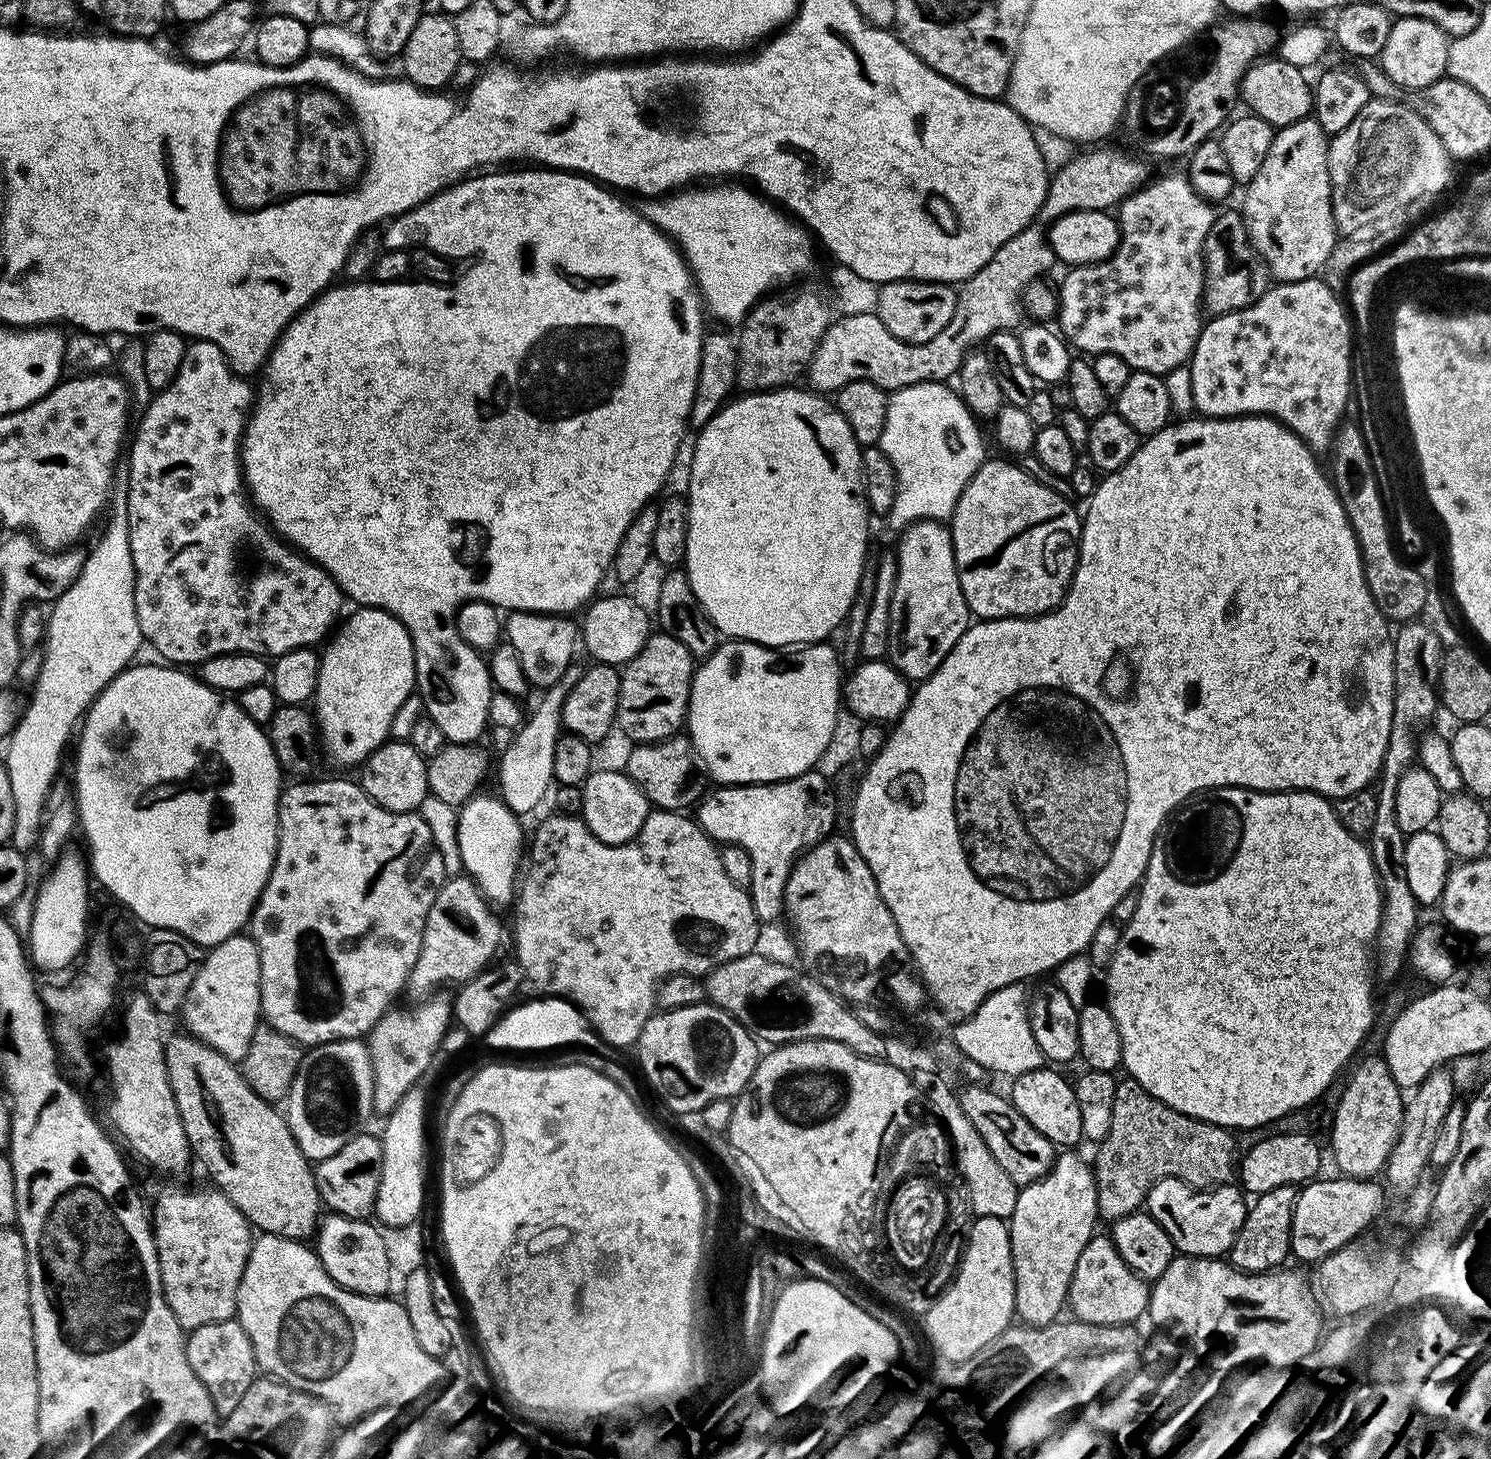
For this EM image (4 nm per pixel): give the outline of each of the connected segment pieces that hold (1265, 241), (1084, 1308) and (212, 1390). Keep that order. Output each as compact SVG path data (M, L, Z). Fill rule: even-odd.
M1314 118L1299 120L1290 126L1279 129L1274 138L1274 142L1270 146L1270 154L1266 154L1266 162L1262 162L1262 170L1258 170L1258 174L1254 174L1254 178L1246 186L1245 192L1248 193L1244 196L1242 215L1244 217L1244 225L1248 227L1248 236L1252 240L1252 245L1256 247L1256 253L1259 254L1262 259L1264 259L1264 263L1268 265L1269 273L1271 273L1277 281L1285 284L1298 282L1299 280L1313 279L1313 277L1323 269L1326 258L1330 258L1330 250L1334 250L1334 246L1338 239L1336 219L1332 213L1332 183L1330 182L1330 170L1328 169L1329 139L1329 133L1324 132L1320 123Z
M1096 1234L1086 1242L1085 1249L1078 1257L1066 1304L1070 1310L1072 1307L1071 1315L1082 1323L1135 1325L1139 1316L1143 1317L1147 1313L1149 1291L1149 1281L1122 1262L1122 1254L1118 1254L1114 1242L1107 1235Z
M233 1318L226 1322L210 1322L206 1326L198 1326L187 1333L184 1345L186 1346L186 1362L190 1362L190 1370L198 1374L198 1382L206 1386L210 1398L214 1402L217 1417L223 1418L234 1414L238 1402L246 1390L258 1379L258 1369L254 1358L254 1346L250 1346L250 1338L246 1338L246 1330L242 1330L239 1320Z

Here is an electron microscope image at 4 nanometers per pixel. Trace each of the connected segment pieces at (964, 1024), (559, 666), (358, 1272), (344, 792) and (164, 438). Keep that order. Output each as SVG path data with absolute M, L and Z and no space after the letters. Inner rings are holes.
M1024 984L1002 986L1002 990L991 992L982 1006L978 1006L978 1010L957 1023L960 1025L956 1028L954 1043L964 1058L972 1059L985 1073L996 1071L1007 1078L1015 1078L1045 1063L1043 1054L1038 1050L1038 1042L1034 1042L1034 1034L1030 1030L1024 990Z
M513 612L507 613L502 624L502 632L506 643L514 646L514 654L518 654L518 662L526 674L529 685L533 689L547 690L556 685L563 672L573 663L576 648L578 652L578 628L571 624L564 614L547 612Z
M336 1213L325 1215L316 1231L314 1250L323 1268L344 1289L363 1296L385 1296L389 1293L388 1259L382 1233L371 1221L346 1218Z
M355 779L308 780L305 784L292 784L289 788L287 785L281 791L278 802L276 861L272 863L272 872L262 894L256 899L256 907L250 917L250 935L260 955L260 1011L263 1023L294 1038L301 1046L367 1037L385 1012L397 1003L396 995L405 991L414 962L418 962L426 914L430 914L430 906L434 906L434 898L445 879L443 858L432 841L430 826L416 812L391 812L378 806Z
M193 339L182 358L182 366L178 366L174 382L159 389L143 409L144 417L136 428L136 437L133 440L131 437L130 447L126 452L130 554L136 572L134 610L143 639L148 644L152 643L153 650L158 655L165 656L160 658L172 666L188 666L184 664L199 666L205 660L231 652L249 652L255 656L275 658L295 648L319 645L319 640L323 641L329 635L328 627L332 623L335 625L341 619L340 607L346 604L346 597L334 582L332 575L317 564L313 564L307 556L297 552L291 544L281 540L242 491L245 483L240 466L240 441L244 438L244 425L248 423L250 409L254 403L254 388L248 384L251 383L246 382L245 377L237 376L233 372L227 358L224 357L224 352L218 350L213 340Z

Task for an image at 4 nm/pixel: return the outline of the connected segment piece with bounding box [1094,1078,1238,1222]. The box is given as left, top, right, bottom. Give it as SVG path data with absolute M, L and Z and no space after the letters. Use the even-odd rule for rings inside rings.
M1131 1078L1121 1079L1116 1085L1110 1134L1099 1141L1097 1148L1100 1148L1094 1161L1097 1210L1099 1219L1105 1222L1137 1211L1159 1180L1181 1180L1193 1190L1207 1190L1225 1183L1216 1172L1208 1172L1208 1168L1216 1168L1216 1164L1208 1164L1208 1152L1216 1152L1220 1164L1228 1164L1233 1169L1238 1164L1238 1140L1229 1129L1166 1106Z

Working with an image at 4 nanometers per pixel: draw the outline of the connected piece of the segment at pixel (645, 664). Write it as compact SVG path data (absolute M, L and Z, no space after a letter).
M656 630L620 672L620 697L616 707L617 729L621 728L636 744L654 744L677 735L688 712L694 657L690 650L670 634Z

